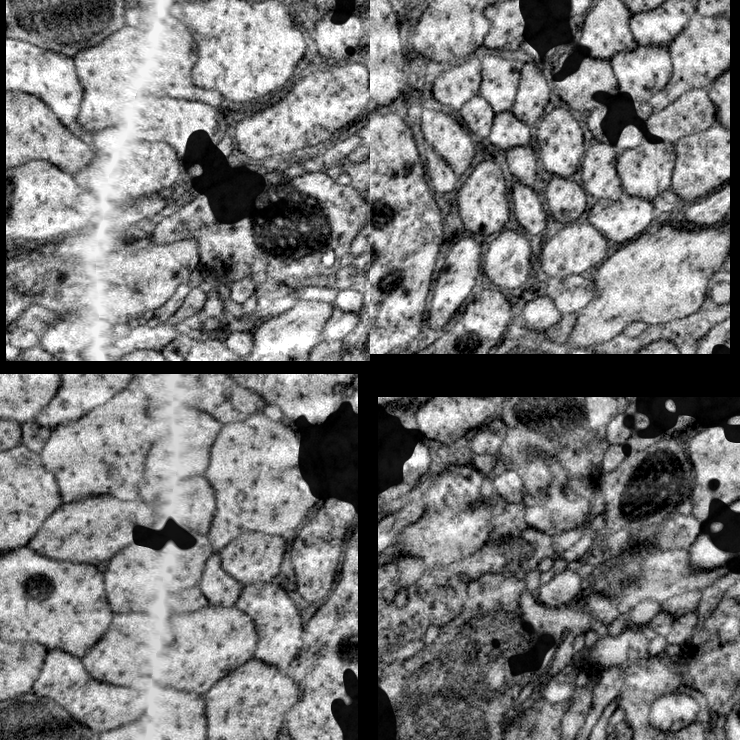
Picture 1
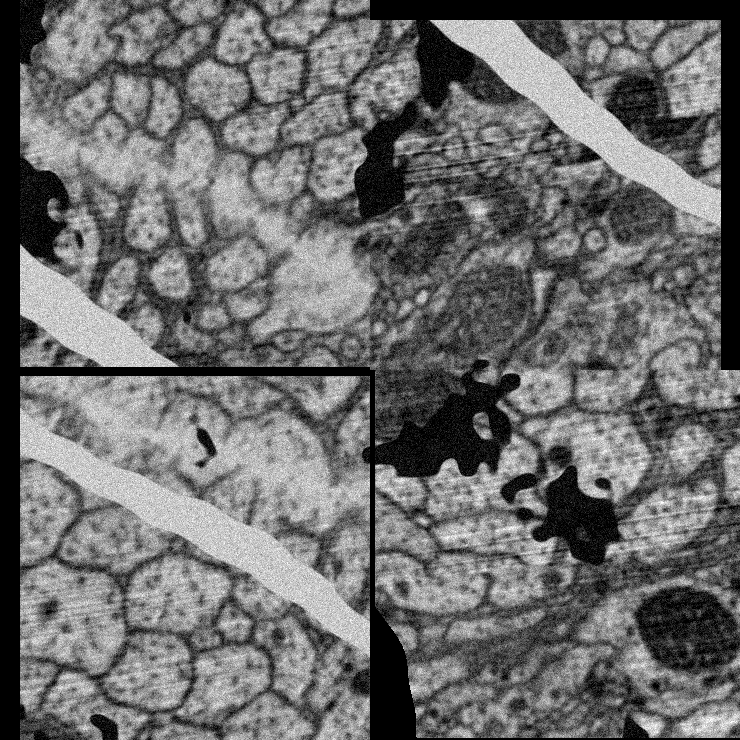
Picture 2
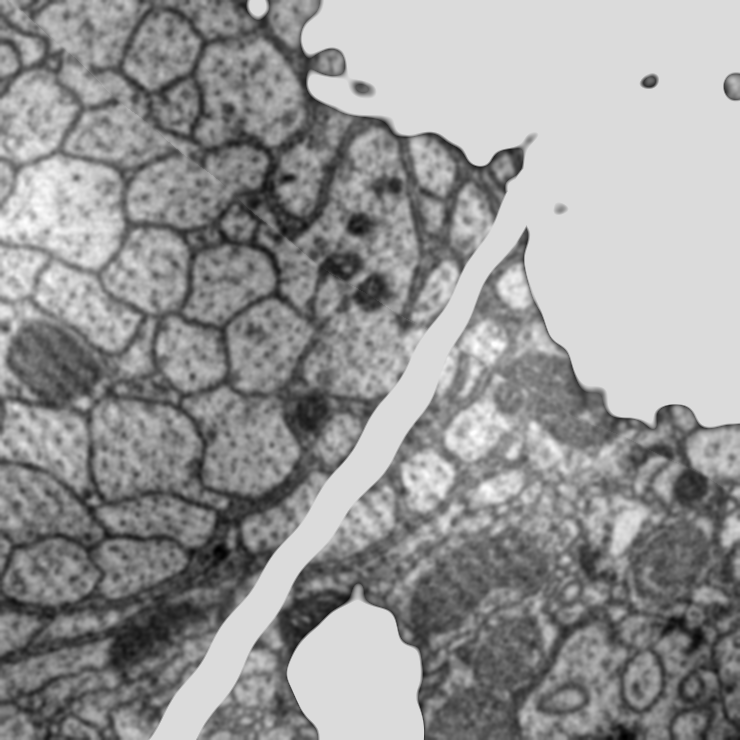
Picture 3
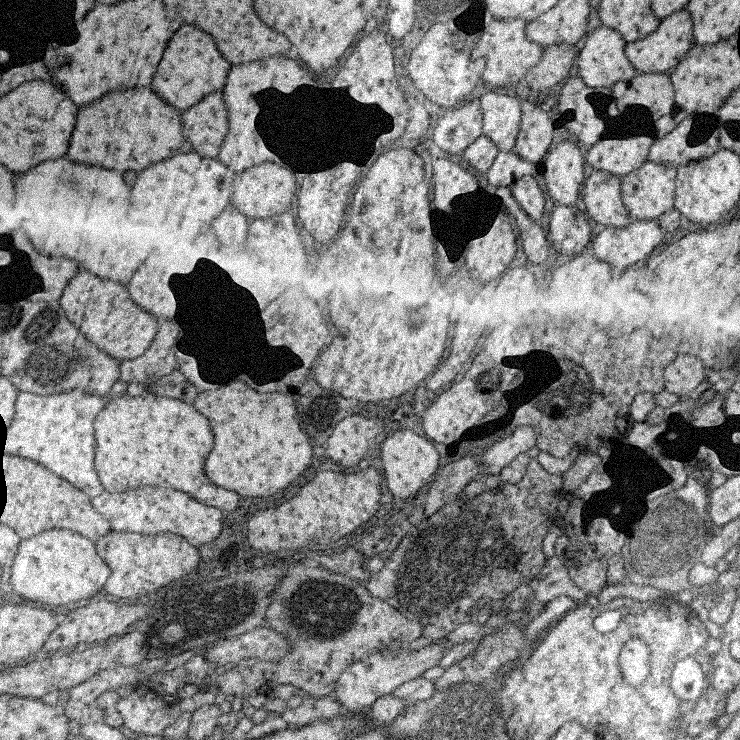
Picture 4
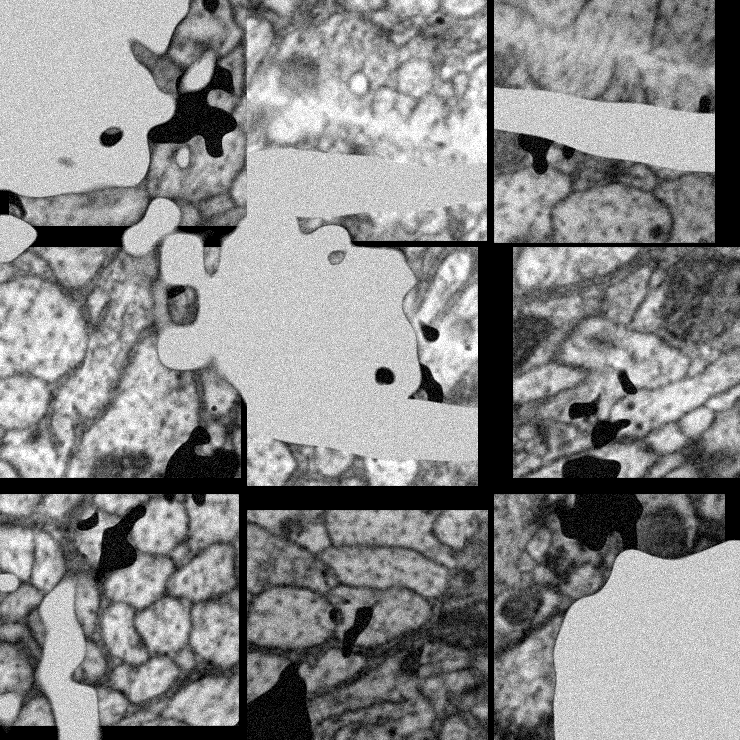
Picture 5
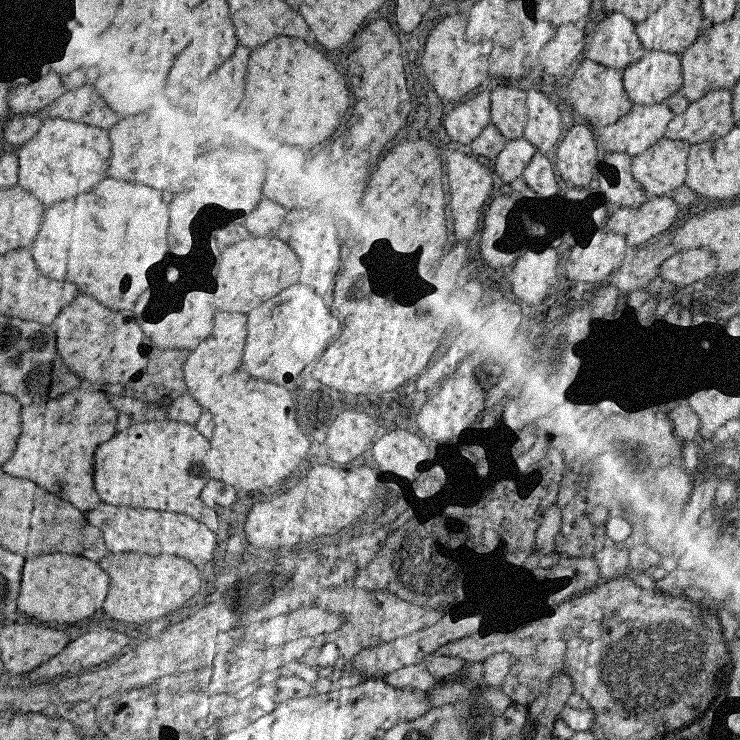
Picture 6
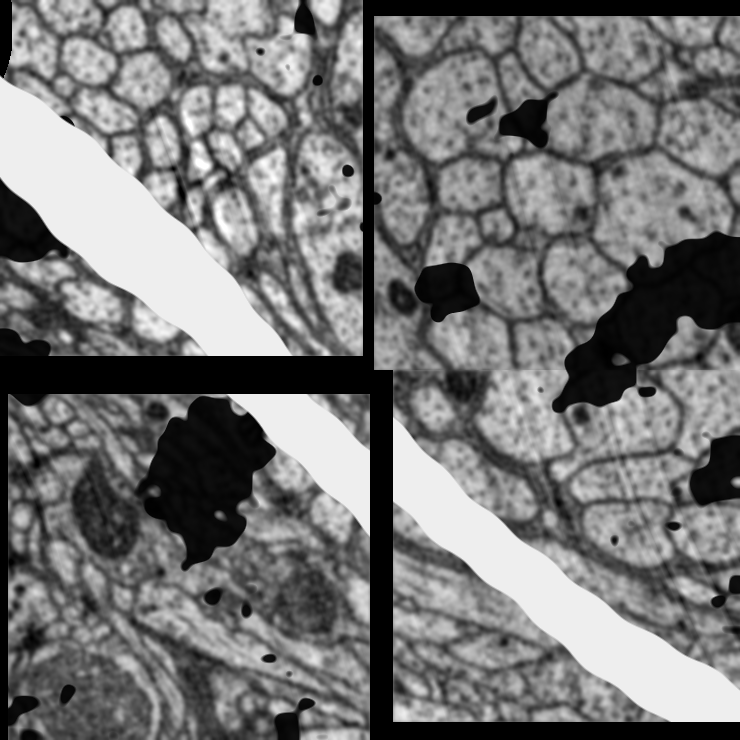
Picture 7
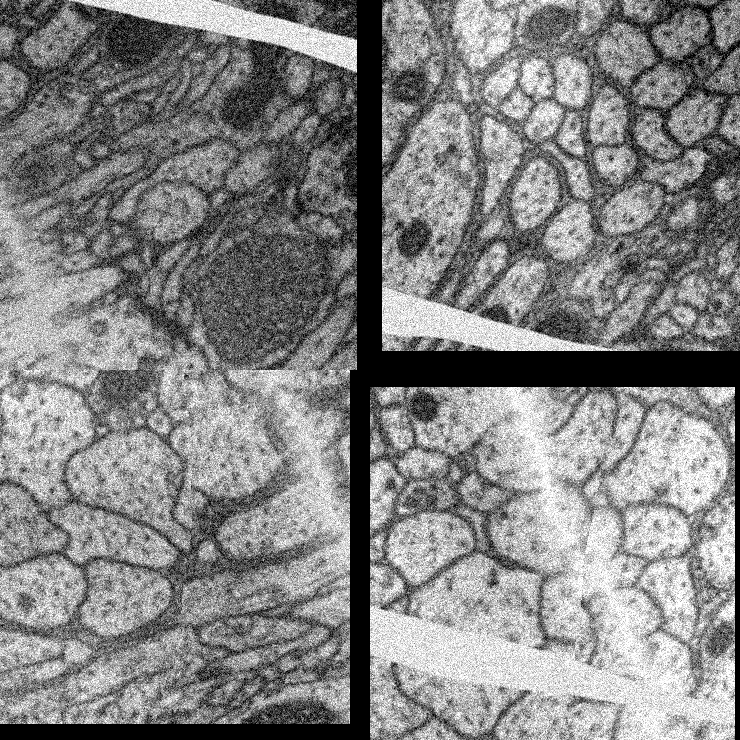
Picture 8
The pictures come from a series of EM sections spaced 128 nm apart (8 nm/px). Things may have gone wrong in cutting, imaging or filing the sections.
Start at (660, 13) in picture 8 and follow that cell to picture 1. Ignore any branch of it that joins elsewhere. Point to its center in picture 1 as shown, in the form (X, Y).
(607, 30)

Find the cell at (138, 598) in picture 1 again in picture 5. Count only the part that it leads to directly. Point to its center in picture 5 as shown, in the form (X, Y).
(203, 160)

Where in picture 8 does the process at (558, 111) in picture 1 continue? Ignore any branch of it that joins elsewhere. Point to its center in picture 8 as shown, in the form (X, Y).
(608, 124)

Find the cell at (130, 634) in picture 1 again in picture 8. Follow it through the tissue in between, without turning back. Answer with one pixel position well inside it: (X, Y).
(544, 723)

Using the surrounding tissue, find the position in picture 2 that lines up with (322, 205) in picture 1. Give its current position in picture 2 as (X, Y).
(714, 612)

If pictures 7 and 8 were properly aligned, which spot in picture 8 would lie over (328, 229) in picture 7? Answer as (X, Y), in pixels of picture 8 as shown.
(433, 192)

